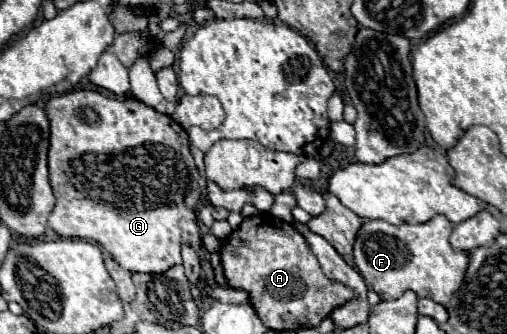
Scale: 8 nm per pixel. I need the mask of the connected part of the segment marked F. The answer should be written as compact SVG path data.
M434 216L424 224L392 226L384 220L368 220L358 230L354 242L354 264L366 284L380 300L396 300L402 292L412 290L418 298L430 298L446 306L460 288L468 268L468 254L456 254L448 242L452 224L444 216Z

